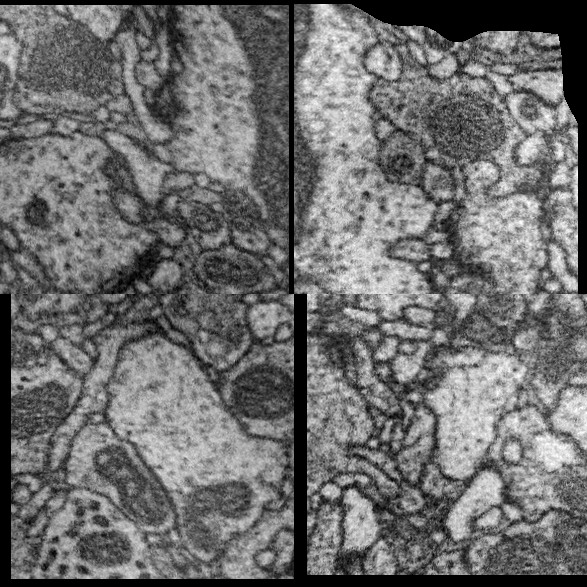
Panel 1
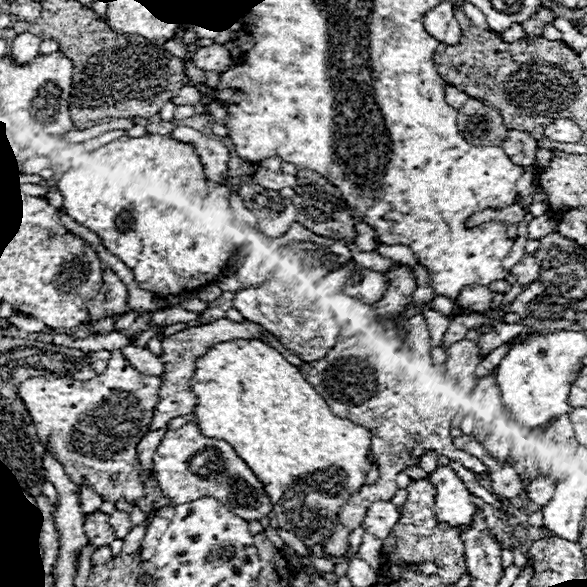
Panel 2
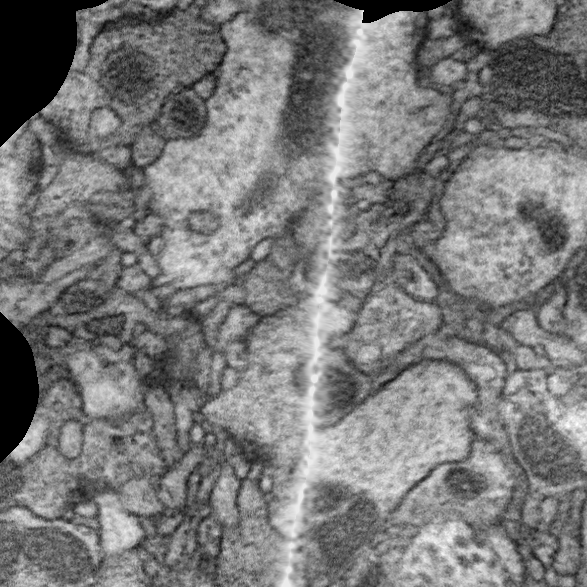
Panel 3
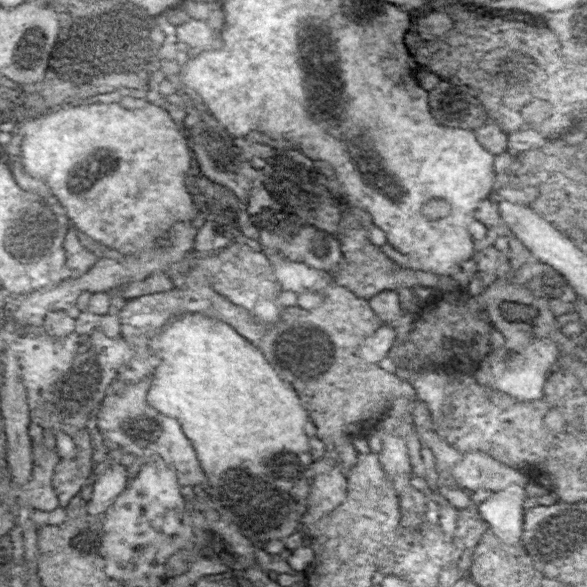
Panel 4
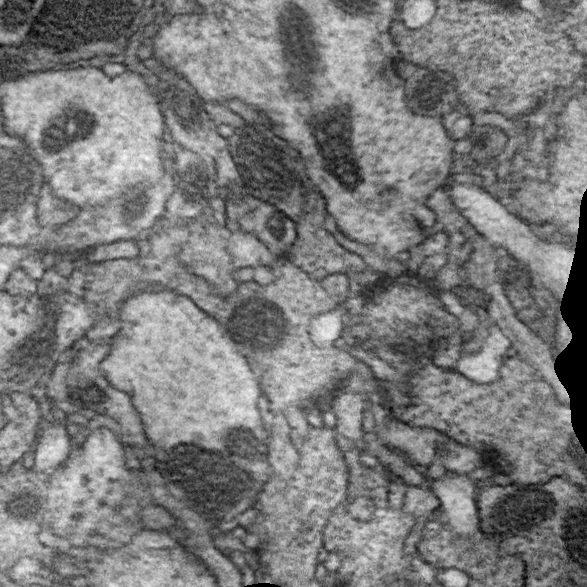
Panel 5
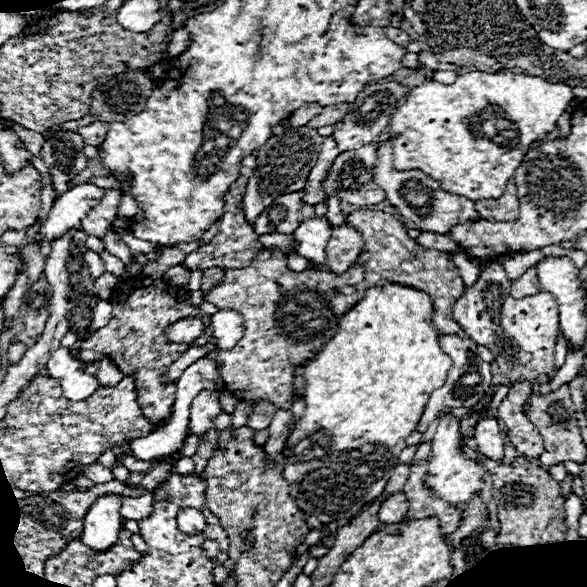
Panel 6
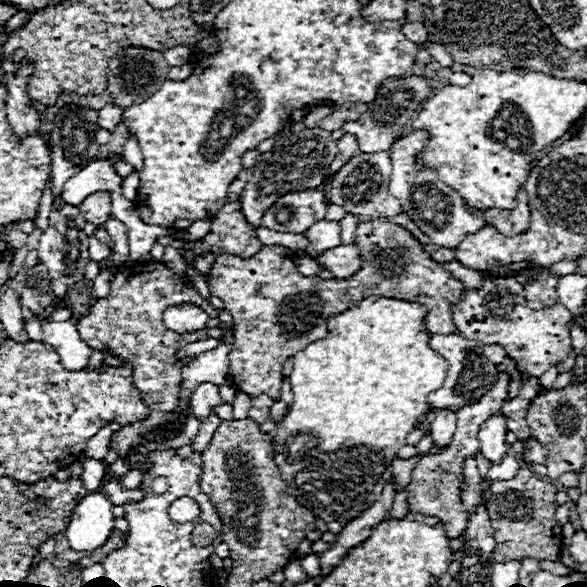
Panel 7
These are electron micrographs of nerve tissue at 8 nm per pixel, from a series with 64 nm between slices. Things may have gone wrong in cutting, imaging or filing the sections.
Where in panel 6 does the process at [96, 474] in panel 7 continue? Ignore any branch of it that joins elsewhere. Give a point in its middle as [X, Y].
[95, 473]

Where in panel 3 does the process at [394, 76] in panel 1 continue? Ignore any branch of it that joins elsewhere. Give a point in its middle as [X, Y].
[218, 9]

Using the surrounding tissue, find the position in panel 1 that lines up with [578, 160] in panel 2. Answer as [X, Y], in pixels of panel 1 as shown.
[497, 201]

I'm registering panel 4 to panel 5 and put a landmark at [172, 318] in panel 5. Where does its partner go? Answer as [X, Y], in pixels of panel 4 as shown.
[215, 347]

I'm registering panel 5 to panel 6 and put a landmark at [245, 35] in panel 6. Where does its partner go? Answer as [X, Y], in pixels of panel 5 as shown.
[317, 37]

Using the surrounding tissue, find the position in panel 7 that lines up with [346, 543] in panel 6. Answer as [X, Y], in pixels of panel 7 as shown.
[349, 541]

